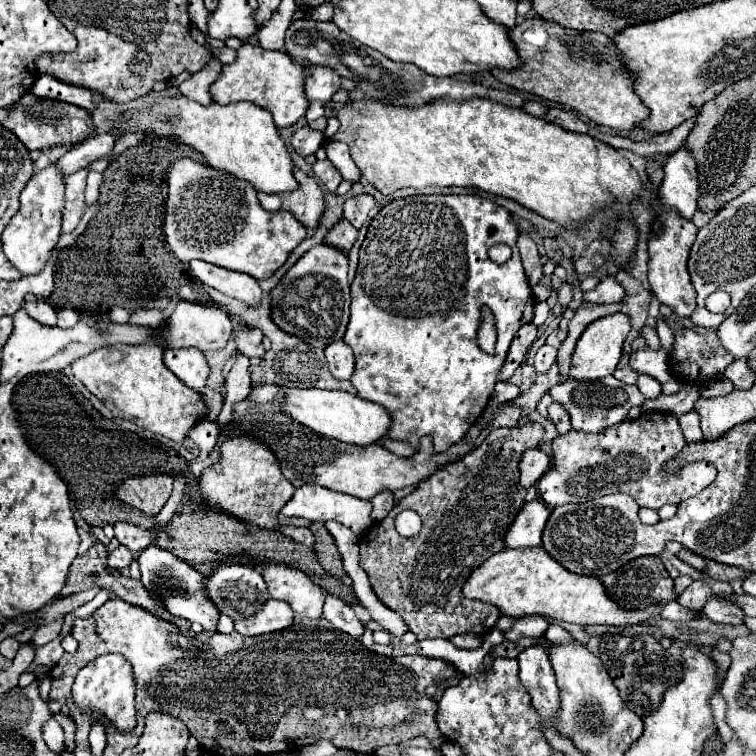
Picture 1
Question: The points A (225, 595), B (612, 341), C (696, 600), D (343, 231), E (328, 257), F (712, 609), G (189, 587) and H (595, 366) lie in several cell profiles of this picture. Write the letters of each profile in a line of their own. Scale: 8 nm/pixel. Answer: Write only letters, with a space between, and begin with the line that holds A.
A
B H
C
D
E
F
G

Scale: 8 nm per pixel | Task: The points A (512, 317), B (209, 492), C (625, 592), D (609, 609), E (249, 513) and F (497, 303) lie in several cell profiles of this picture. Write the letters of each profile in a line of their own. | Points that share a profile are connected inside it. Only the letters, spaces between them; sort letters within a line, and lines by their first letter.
A F
B E
C
D

